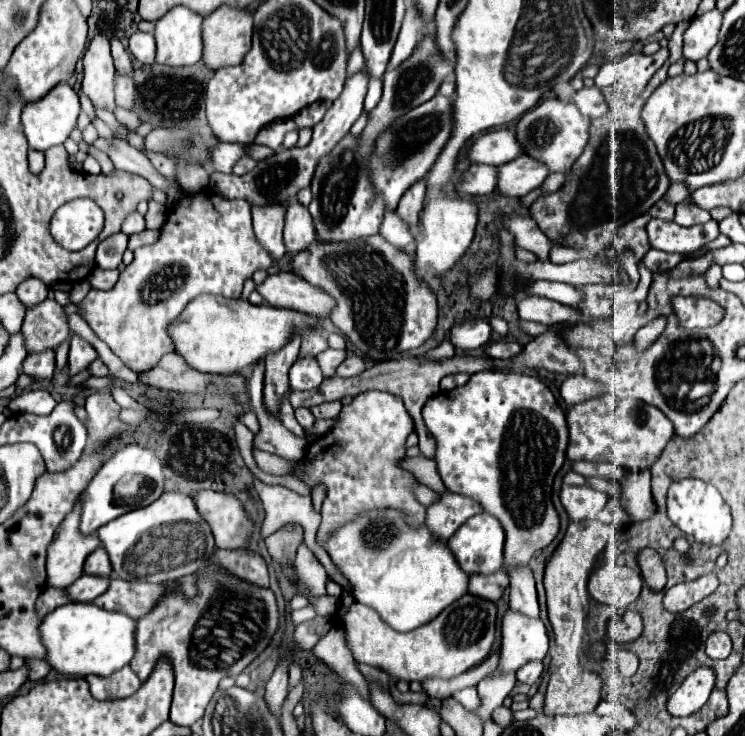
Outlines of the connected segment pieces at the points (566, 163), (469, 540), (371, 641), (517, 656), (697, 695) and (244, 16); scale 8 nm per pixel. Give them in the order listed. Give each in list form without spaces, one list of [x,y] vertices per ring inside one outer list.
[[[550,98],[536,104],[518,120],[516,134],[520,144],[524,144],[524,150],[528,156],[548,164],[550,172],[564,172],[564,170],[570,170],[570,166],[584,152],[584,146],[590,136],[588,124],[590,124],[590,118],[584,116],[576,104],[560,98]]]
[[[480,512],[466,520],[448,540],[458,564],[468,574],[488,574],[502,568],[504,528],[488,512]]]
[[[464,594],[432,622],[404,634],[388,626],[374,608],[354,602],[342,618],[342,630],[356,662],[382,668],[398,680],[408,682],[422,682],[430,676],[452,678],[488,658],[496,638],[496,604],[474,594]]]
[[[512,610],[506,612],[502,622],[502,648],[500,648],[500,662],[496,666],[496,672],[490,672],[488,678],[494,678],[494,674],[516,674],[524,664],[532,660],[544,660],[548,654],[548,634],[542,620],[532,620],[528,616],[520,616]]]
[[[700,668],[692,672],[668,700],[668,712],[672,716],[694,714],[706,704],[712,688],[714,688],[714,674],[710,674],[708,668]]]
[[[220,6],[210,16],[206,16],[204,24],[202,24],[202,30],[204,30],[202,60],[208,64],[208,68],[216,70],[222,66],[240,64],[240,60],[244,60],[244,56],[248,54],[248,50],[252,46],[252,28],[254,28],[254,18],[252,18],[252,12],[246,8]]]

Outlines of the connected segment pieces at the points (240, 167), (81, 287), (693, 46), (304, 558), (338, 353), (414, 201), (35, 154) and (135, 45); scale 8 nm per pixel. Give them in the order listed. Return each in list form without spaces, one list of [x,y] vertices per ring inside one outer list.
[[[244,156],[244,158],[240,158],[238,162],[236,162],[236,166],[232,168],[232,172],[236,174],[236,176],[242,176],[242,174],[246,174],[246,172],[250,172],[252,168],[256,166],[256,160],[252,160],[252,158],[248,158],[248,156]]]
[[[82,280],[82,282],[78,282],[78,284],[74,284],[74,288],[70,290],[70,302],[72,304],[78,304],[86,294],[88,294],[88,290],[90,290],[90,284],[88,284],[88,280]]]
[[[716,8],[696,16],[688,30],[684,32],[684,56],[686,60],[700,60],[706,58],[706,54],[710,52],[710,48],[716,44],[718,40],[718,32],[720,32],[720,24],[722,24],[722,12],[718,12]]]
[[[304,542],[298,546],[296,570],[300,572],[300,578],[308,584],[308,588],[312,590],[314,596],[326,594],[326,580],[328,580],[326,570],[320,564],[320,560],[314,556],[314,552]]]
[[[332,348],[324,350],[322,354],[318,354],[318,356],[316,356],[316,360],[318,360],[318,366],[320,366],[320,370],[322,370],[324,378],[334,376],[334,370],[338,368],[338,364],[340,364],[346,356],[348,356],[348,352],[346,352],[346,350],[332,350]]]
[[[420,180],[420,184],[414,184],[398,204],[396,214],[408,224],[408,228],[414,228],[418,224],[420,210],[424,208],[424,192],[426,192],[426,180]]]
[[[28,150],[28,162],[30,162],[30,170],[34,174],[38,174],[44,168],[44,152],[38,150]]]
[[[134,32],[134,36],[130,38],[130,52],[136,60],[140,60],[142,64],[154,64],[156,58],[156,40],[152,34],[148,32]]]

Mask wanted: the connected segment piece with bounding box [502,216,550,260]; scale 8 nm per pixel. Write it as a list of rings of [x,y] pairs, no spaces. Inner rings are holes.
[[[502,216],[502,224],[506,230],[510,230],[516,236],[516,244],[532,250],[540,260],[548,258],[548,238],[544,236],[544,232],[536,226],[536,222],[532,218],[524,218],[524,216]]]

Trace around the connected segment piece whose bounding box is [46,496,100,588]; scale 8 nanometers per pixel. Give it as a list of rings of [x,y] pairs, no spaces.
[[[82,496],[74,502],[72,512],[60,524],[52,544],[48,546],[48,584],[66,588],[82,576],[82,566],[98,546],[100,540],[96,534],[80,532],[80,514],[82,514]]]

